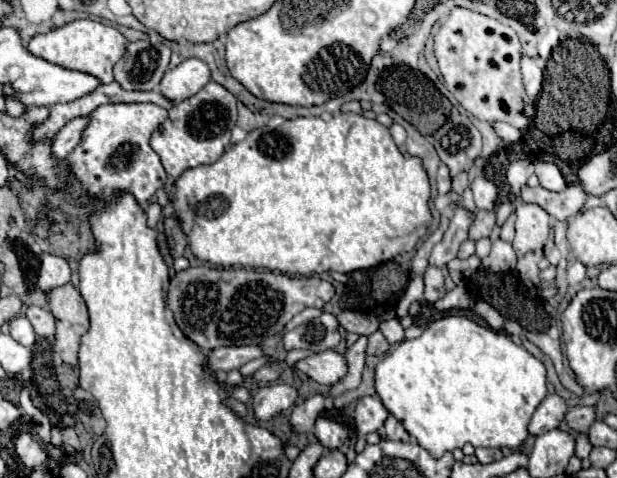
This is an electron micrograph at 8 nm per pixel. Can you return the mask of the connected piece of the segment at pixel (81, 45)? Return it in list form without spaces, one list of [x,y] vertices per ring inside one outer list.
[[[75,20],[71,24],[65,24],[61,28],[47,32],[47,34],[39,34],[39,36],[31,38],[27,50],[33,56],[39,56],[51,64],[63,66],[67,70],[79,70],[79,72],[91,74],[101,84],[109,84],[109,82],[113,82],[111,68],[123,56],[125,46],[127,46],[127,40],[123,38],[123,34],[117,28],[99,24],[93,20]]]

